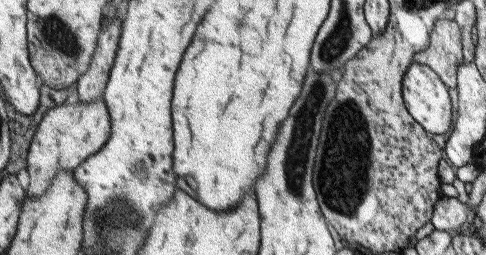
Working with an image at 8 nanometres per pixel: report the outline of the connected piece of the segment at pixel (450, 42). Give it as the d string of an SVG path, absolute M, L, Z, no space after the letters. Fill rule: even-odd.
M455 19L436 21L428 49L415 55L415 62L430 66L449 88L457 86L457 69L463 62L461 30Z

